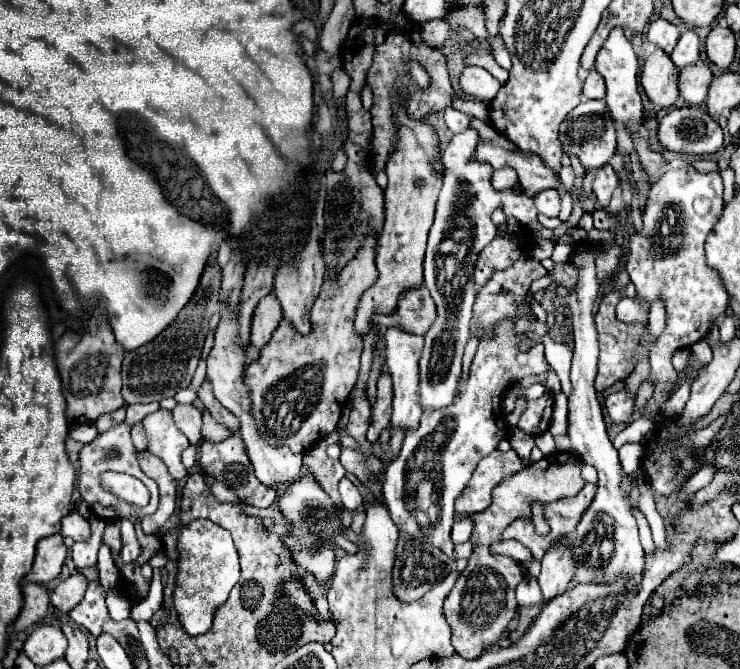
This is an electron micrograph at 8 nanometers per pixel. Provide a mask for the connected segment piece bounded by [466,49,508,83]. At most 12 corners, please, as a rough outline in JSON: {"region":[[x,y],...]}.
{"region":[[466,51],[466,63],[490,71],[500,83],[508,81],[490,51]]}

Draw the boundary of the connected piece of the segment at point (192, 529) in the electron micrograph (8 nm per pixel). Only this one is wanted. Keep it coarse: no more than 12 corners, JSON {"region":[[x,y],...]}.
{"region":[[210,519],[178,527],[174,609],[210,629],[238,583],[232,537]]}

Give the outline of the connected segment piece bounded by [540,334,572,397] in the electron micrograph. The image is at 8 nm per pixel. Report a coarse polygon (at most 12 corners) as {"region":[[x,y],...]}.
{"region":[[549,334],[540,341],[544,355],[558,373],[562,393],[570,397],[572,347]]}

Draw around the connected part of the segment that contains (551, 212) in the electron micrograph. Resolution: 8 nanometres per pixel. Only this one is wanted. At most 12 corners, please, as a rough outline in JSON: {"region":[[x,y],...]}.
{"region":[[542,191],[534,205],[546,217],[558,217],[560,197],[556,191]]}

